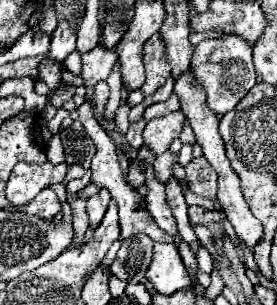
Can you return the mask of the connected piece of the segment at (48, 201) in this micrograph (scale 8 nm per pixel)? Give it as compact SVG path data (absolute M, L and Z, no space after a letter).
M46 188L36 196L34 202L28 204L28 214L40 216L44 220L52 220L62 210L62 204L51 188Z

